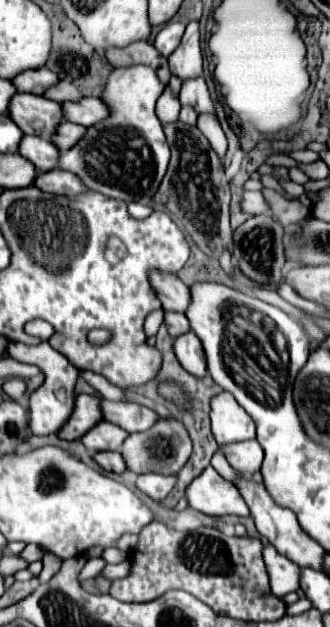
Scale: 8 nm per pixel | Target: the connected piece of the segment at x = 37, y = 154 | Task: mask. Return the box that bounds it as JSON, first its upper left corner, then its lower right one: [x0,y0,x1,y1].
[18,135,58,173]

